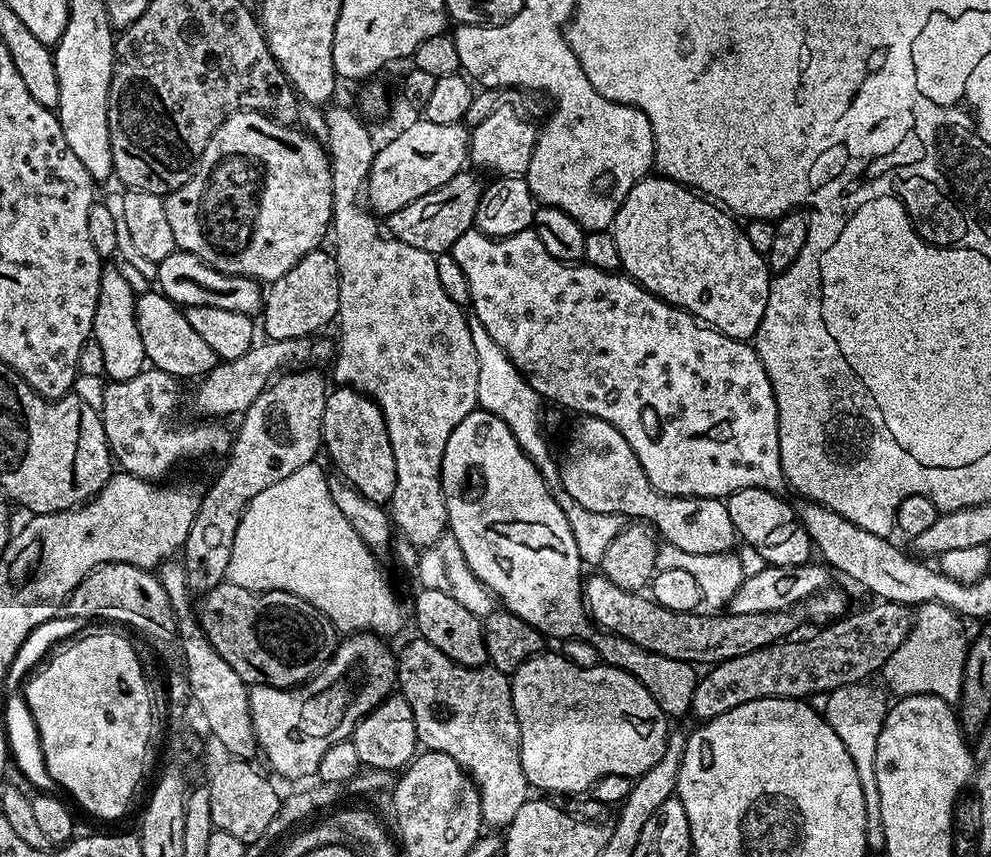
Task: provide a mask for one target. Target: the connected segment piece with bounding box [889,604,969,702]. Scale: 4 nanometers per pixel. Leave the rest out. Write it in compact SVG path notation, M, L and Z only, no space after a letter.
M941 604L927 605L928 624L913 623L912 633L894 650L889 665L898 672L913 672L921 689L941 696L943 700L956 702L960 699L960 687L964 681L964 659L968 657L969 641L956 640L952 633L954 614Z

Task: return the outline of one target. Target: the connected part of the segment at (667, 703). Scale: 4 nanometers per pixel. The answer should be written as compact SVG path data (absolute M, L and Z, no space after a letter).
M477 410L466 414L466 418L454 426L454 434L450 434L446 441L446 454L442 454L440 481L446 502L448 532L457 539L470 570L507 611L530 622L530 626L543 632L545 637L557 636L560 642L587 640L596 647L601 661L609 669L617 668L643 680L646 690L650 690L654 702L658 702L665 716L675 718L691 709L698 679L697 669L693 665L684 660L654 654L634 642L596 627L584 606L584 580L580 576L582 561L578 544L574 542L574 532L570 530L570 522L566 522L566 514L562 506L558 506L548 483L534 462L530 462L530 458L518 446L514 434L510 434L510 428L506 422L502 422L502 418Z

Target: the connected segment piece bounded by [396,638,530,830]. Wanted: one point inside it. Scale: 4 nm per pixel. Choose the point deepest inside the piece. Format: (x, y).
(466, 712)

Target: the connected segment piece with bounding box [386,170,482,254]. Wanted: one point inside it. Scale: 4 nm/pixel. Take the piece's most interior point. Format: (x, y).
(434, 222)

